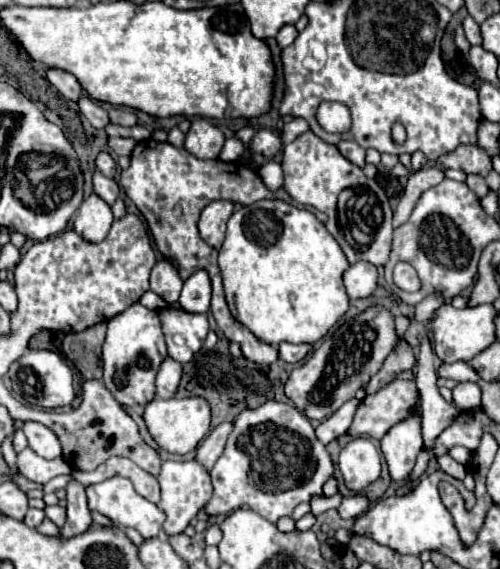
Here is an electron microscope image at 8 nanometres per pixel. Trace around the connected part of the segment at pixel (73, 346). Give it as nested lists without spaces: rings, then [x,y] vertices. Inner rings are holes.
[[[100,322],[84,332],[68,334],[62,342],[62,354],[72,360],[84,378],[102,378],[102,344],[106,322]]]

